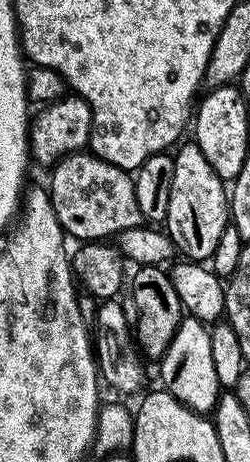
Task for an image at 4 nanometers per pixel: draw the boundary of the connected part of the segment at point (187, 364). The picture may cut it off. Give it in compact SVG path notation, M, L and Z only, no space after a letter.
M191 316L180 323L170 348L166 348L163 358L159 359L160 378L163 389L174 395L179 402L186 404L194 412L205 416L211 415L220 398L222 387L214 372L214 361L211 356L211 329L205 323Z

